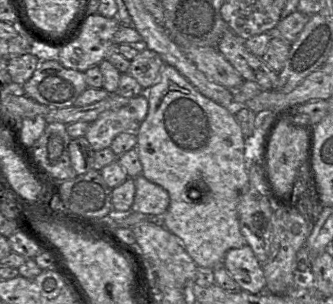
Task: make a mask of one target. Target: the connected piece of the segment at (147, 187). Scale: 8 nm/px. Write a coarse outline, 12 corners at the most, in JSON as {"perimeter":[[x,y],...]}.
{"perimeter":[[142,174],[134,178],[130,210],[162,217],[165,189]]}

